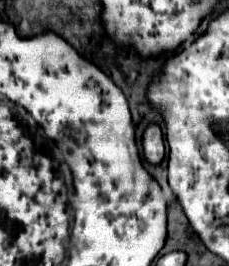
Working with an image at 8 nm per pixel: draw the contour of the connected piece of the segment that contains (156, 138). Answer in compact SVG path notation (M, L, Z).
M149 126L143 134L143 156L149 164L157 166L165 158L165 144L159 126Z

